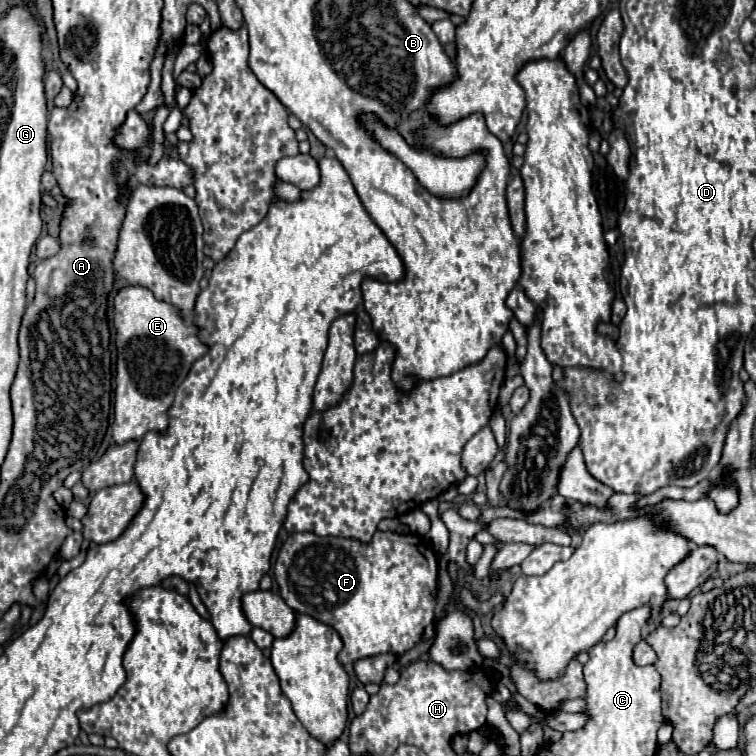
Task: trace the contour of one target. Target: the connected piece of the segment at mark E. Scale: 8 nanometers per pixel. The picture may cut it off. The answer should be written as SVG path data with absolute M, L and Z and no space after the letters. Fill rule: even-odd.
M124 287L118 291L114 299L114 325L116 325L116 347L118 347L118 363L116 363L116 401L114 401L114 441L124 445L128 441L140 441L148 431L166 433L168 427L168 407L174 401L174 393L188 375L188 369L196 359L206 353L206 345L196 337L196 327L188 325L176 307L158 301L144 287Z

